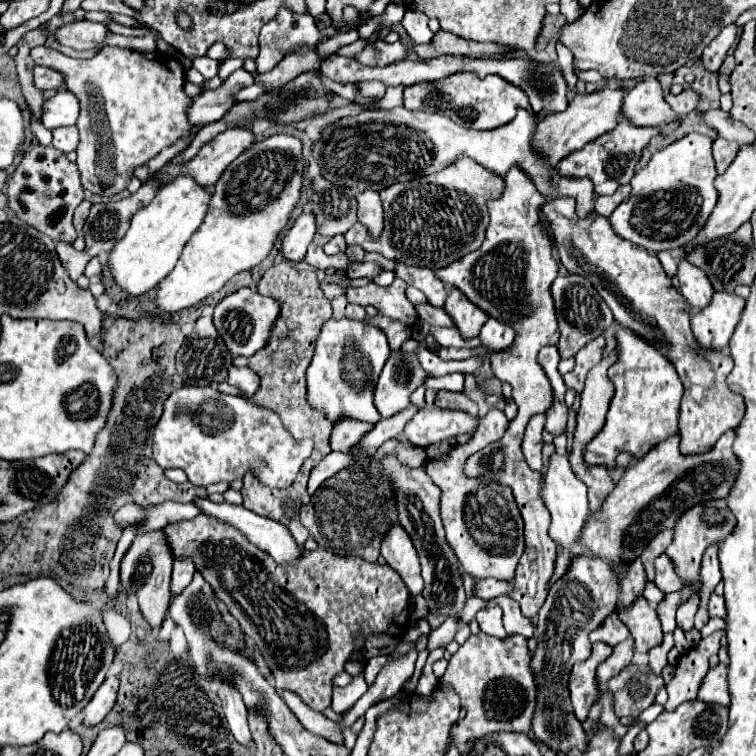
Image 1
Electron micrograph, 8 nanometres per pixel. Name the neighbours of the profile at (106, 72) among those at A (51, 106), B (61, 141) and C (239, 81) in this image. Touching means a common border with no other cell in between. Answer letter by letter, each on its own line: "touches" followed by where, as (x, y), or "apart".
A: touches (76, 100)
B: touches (78, 136)
C: touches (186, 113)

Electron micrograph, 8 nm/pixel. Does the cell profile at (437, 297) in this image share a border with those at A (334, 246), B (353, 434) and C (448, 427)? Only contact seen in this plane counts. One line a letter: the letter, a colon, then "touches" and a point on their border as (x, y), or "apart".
A: apart
B: apart
C: apart

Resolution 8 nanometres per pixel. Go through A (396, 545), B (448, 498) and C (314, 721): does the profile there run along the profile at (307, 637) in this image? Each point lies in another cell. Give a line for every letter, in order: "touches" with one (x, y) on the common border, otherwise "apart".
A: touches (397, 573)
B: apart
C: touches (300, 700)

